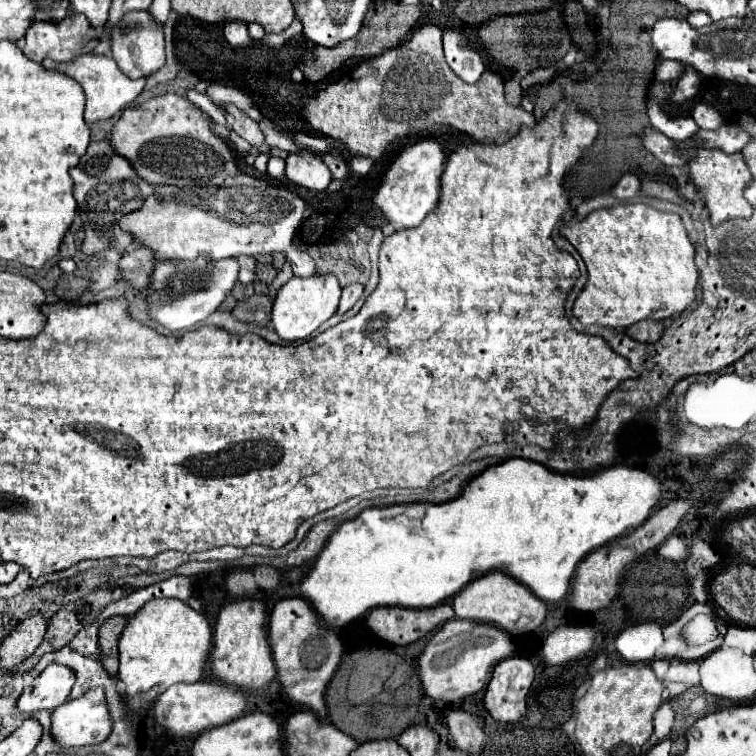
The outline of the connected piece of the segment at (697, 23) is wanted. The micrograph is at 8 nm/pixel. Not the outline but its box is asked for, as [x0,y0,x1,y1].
[687,11,712,27]

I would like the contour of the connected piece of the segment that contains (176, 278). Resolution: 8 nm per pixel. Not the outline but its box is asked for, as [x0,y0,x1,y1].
[145,257,239,333]

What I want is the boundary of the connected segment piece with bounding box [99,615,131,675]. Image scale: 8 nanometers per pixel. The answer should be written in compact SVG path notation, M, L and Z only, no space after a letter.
M117 615L107 619L101 627L99 627L99 647L101 647L101 659L103 665L107 667L107 671L111 675L117 675L117 667L119 667L119 639L123 629L129 623L129 615Z

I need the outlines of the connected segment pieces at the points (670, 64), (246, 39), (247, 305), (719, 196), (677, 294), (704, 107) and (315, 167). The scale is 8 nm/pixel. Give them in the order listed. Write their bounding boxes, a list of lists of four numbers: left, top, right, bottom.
[[655,59,683,81],[223,21,253,47],[233,295,273,325],[689,145,753,225],[561,203,697,327],[691,103,725,131],[285,151,333,191]]

